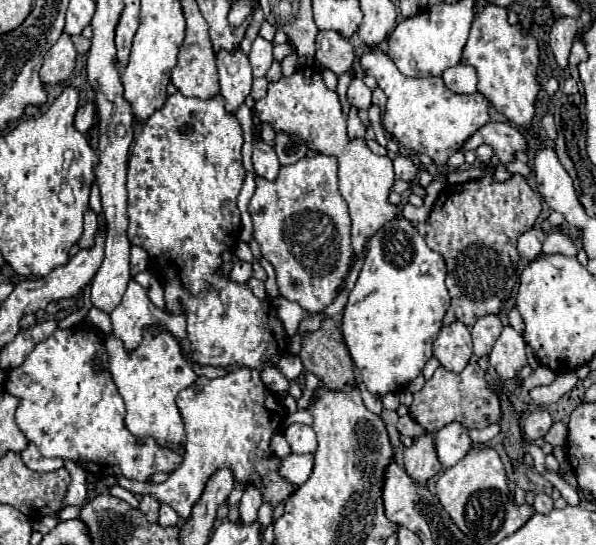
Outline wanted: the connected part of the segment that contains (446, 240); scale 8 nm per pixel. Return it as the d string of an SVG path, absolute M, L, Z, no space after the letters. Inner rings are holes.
M495 165L481 179L461 185L445 185L439 193L427 223L415 223L427 245L441 253L447 263L447 289L451 307L443 325L461 321L473 327L483 315L499 313L505 299L519 281L517 275L517 237L529 231L541 213L541 199L529 187L523 175L511 175L507 181L493 179Z

